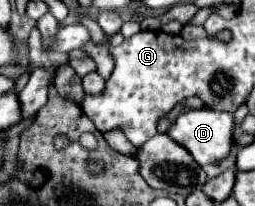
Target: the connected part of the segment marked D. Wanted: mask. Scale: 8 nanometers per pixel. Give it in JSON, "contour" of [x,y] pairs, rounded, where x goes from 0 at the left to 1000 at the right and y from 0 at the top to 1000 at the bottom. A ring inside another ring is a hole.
{"contour":[[[824,524],[706,553],[690,573],[690,592],[675,602],[675,621],[659,631],[659,650],[698,699],[722,699],[722,718],[737,718],[737,738],[761,757],[761,777],[784,806],[839,796],[839,786],[863,786],[871,767],[886,767],[918,709],[918,641],[925,641],[918,553],[855,544],[855,534],[824,534]]]}

